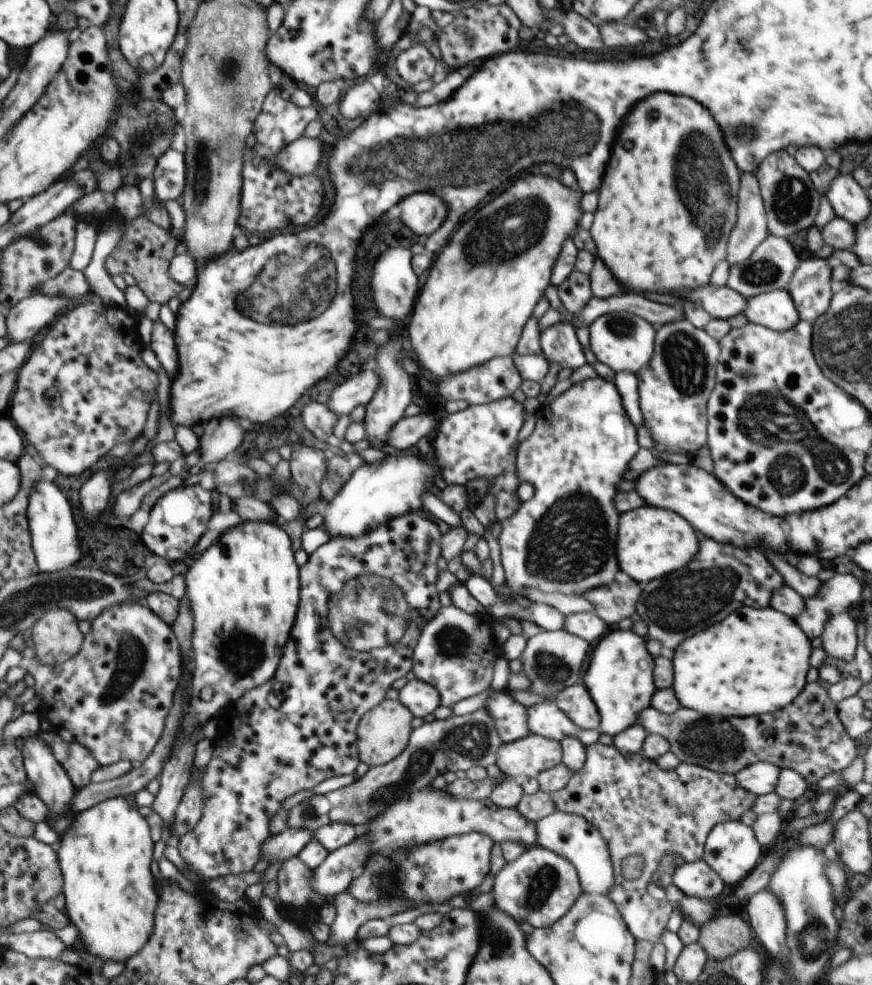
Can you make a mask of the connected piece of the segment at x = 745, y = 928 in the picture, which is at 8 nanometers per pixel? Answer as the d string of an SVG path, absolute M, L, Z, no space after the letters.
M739 915L717 916L700 929L700 942L708 959L724 960L752 948L751 926Z

